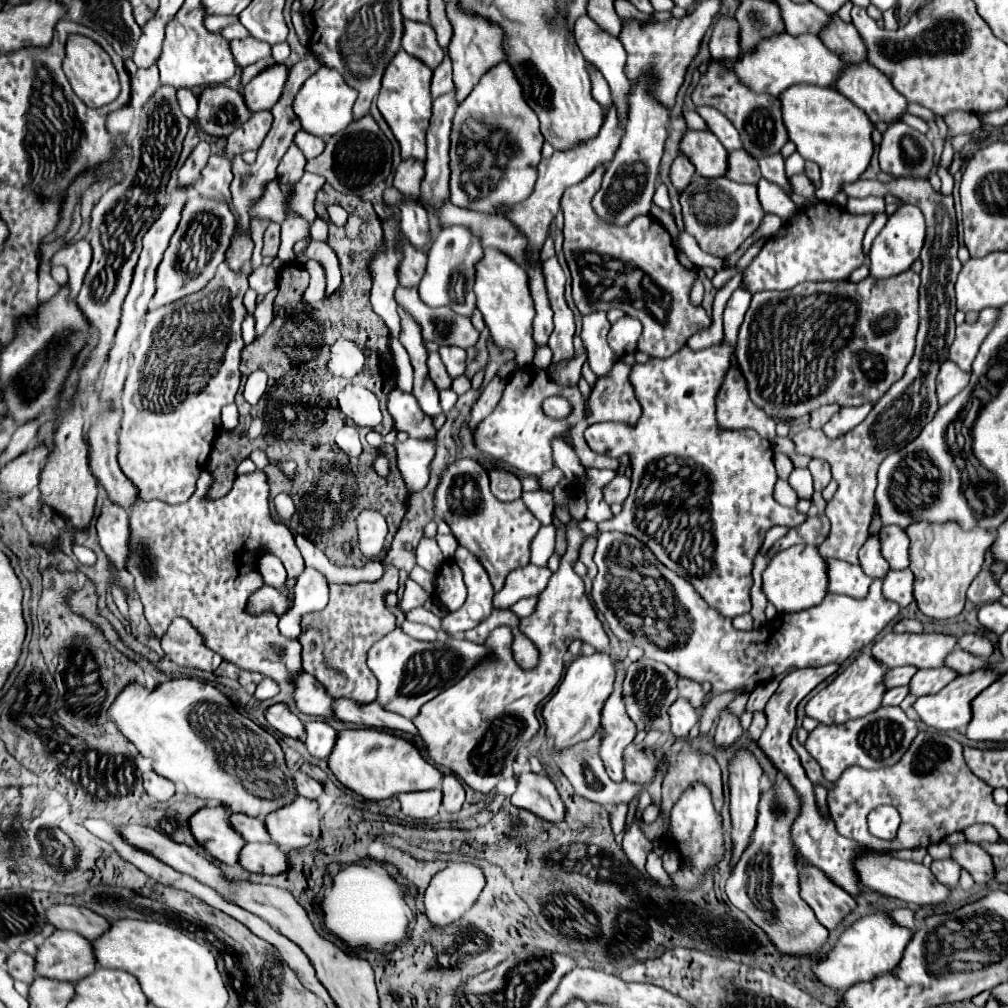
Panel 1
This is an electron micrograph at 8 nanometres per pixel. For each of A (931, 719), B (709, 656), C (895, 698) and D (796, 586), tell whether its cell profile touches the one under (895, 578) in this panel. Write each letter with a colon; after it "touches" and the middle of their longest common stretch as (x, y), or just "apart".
A: apart
B: touches (889, 599)
C: apart
D: apart

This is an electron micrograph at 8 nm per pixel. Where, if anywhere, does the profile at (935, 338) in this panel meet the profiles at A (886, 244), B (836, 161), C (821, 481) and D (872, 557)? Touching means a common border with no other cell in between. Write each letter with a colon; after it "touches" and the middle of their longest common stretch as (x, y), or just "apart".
A: touches (925, 225)
B: touches (848, 182)
C: touches (827, 463)
D: touches (859, 548)

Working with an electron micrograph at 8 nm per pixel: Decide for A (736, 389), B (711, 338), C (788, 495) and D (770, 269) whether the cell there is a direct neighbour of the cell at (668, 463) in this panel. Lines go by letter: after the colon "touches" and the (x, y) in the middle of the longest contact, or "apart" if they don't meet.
A: touches (732, 428)
B: touches (707, 347)
C: touches (777, 501)
D: touches (747, 289)

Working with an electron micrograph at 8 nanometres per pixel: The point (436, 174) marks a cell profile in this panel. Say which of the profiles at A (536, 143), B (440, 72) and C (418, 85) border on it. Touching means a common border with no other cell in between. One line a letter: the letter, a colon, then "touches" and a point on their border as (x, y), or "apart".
A: touches (449, 150)
B: touches (443, 94)
C: touches (427, 130)

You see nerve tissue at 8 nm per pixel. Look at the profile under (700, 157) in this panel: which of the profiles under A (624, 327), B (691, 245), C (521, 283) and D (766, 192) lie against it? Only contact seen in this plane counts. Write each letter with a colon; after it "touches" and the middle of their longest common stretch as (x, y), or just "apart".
A: apart
B: apart
C: apart
D: apart

